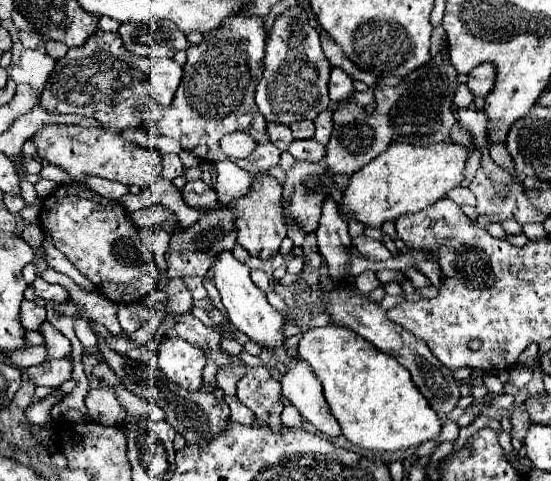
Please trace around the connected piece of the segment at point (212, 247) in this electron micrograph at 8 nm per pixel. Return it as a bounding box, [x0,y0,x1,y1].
[167,207,237,279]

